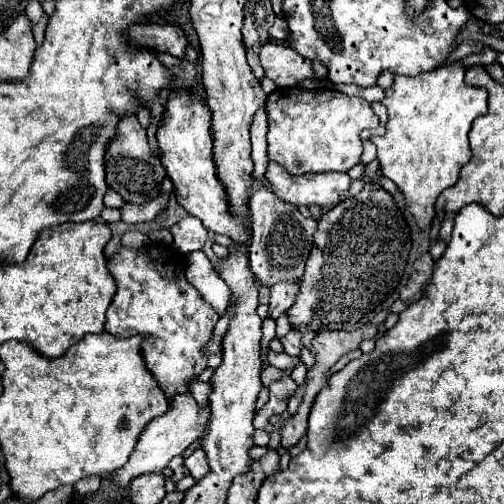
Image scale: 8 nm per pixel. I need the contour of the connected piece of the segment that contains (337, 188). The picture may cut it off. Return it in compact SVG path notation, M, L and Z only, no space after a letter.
M271 160L267 164L267 180L279 200L295 206L335 206L351 184L349 174L341 172L293 176Z

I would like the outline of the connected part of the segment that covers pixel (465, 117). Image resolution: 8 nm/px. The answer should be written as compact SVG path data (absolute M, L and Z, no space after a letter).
M451 62L445 68L435 68L431 72L423 72L419 76L395 76L391 88L385 90L383 104L389 112L387 132L381 138L371 138L377 146L377 160L381 164L381 174L391 178L399 192L405 196L405 206L413 214L417 226L421 230L429 230L435 216L435 202L445 188L451 188L459 180L460 170L471 158L469 146L469 130L477 116L487 112L487 90L473 88L465 84L465 68L461 62Z

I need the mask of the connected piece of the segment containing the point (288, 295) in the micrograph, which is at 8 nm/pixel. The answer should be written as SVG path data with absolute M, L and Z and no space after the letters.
M299 282L295 284L275 284L275 288L271 288L271 298L269 298L269 318L279 318L281 314L285 314L291 304L295 302L295 296L299 292Z

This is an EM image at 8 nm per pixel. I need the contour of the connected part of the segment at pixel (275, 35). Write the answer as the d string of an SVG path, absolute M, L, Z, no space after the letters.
M275 18L275 24L269 28L269 36L273 38L273 40L285 40L287 36L289 36L289 32L287 32L287 24L285 24L285 20L283 18Z

